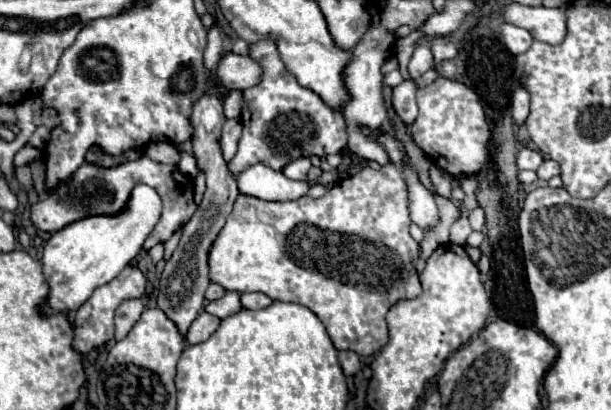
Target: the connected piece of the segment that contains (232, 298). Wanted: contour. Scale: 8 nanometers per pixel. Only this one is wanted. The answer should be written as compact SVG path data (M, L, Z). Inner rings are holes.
M226 291L226 295L222 297L222 299L216 299L216 301L210 301L206 307L206 313L210 313L210 315L216 315L216 317L228 317L228 315L232 315L232 313L236 313L236 311L240 311L242 309L242 305L240 305L240 295L236 293L236 291Z

